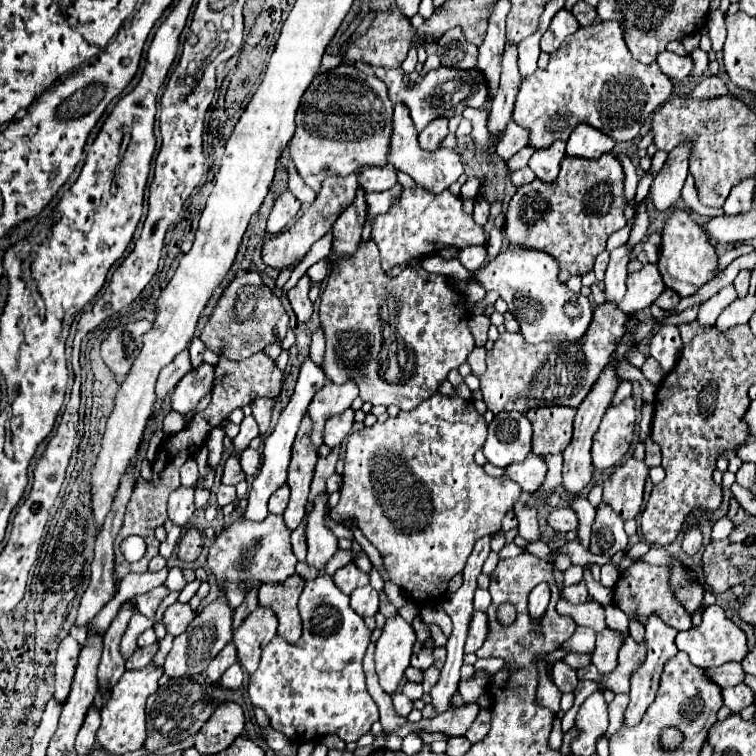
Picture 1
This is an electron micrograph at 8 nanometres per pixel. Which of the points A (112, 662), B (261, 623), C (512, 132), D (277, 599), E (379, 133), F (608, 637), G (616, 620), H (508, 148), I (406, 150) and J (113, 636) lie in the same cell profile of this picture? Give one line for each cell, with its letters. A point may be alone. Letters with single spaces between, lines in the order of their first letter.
A J
B
C H
D
E
F
G
I

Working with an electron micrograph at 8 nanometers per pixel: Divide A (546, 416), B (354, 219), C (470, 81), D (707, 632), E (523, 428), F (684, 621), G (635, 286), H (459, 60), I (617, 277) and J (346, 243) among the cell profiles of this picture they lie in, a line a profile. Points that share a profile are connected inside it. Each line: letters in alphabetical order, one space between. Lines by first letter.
A
B J
C
D
E
F
G
H
I

